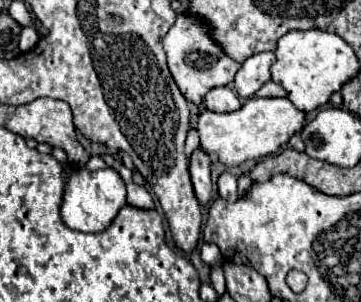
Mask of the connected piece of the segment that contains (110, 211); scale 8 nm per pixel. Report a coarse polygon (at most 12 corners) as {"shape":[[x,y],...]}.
{"shape":[[70,166],[68,170],[64,224],[104,232],[126,206],[126,186],[112,168]]}

